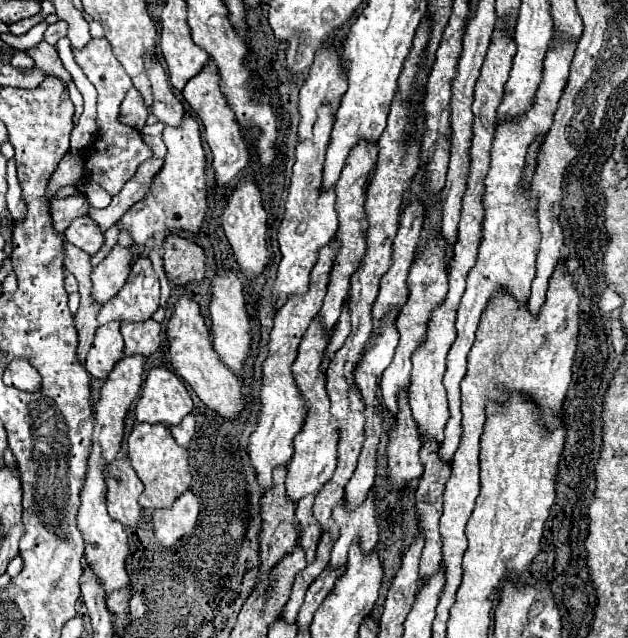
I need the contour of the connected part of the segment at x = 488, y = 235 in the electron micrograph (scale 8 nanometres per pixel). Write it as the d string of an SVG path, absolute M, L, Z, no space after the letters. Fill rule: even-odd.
M559 47L559 51L547 51L543 61L543 83L539 85L535 103L527 115L523 115L523 123L507 123L507 127L495 129L495 139L491 145L491 163L489 171L483 179L485 191L483 191L483 231L481 231L481 243L479 243L479 255L475 267L467 275L467 289L463 293L463 299L457 309L457 339L449 349L447 355L447 371L443 377L443 385L449 399L449 421L445 427L445 441L439 449L439 457L443 463L453 461L455 447L459 445L459 423L461 423L461 379L467 371L467 355L475 343L475 333L481 321L483 311L487 309L487 303L491 297L497 295L497 291L509 291L509 295L519 303L525 305L531 293L531 279L535 275L535 255L539 249L539 231L535 227L535 201L529 199L529 191L519 193L517 185L521 181L521 171L525 167L525 151L535 135L545 135L551 127L551 119L557 107L557 101L561 99L561 91L567 85L569 79L569 65L573 59L575 47Z

